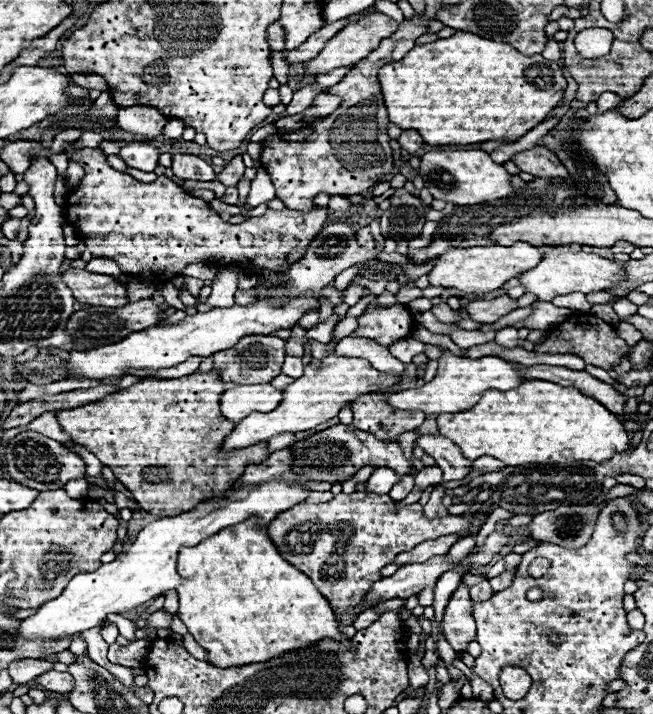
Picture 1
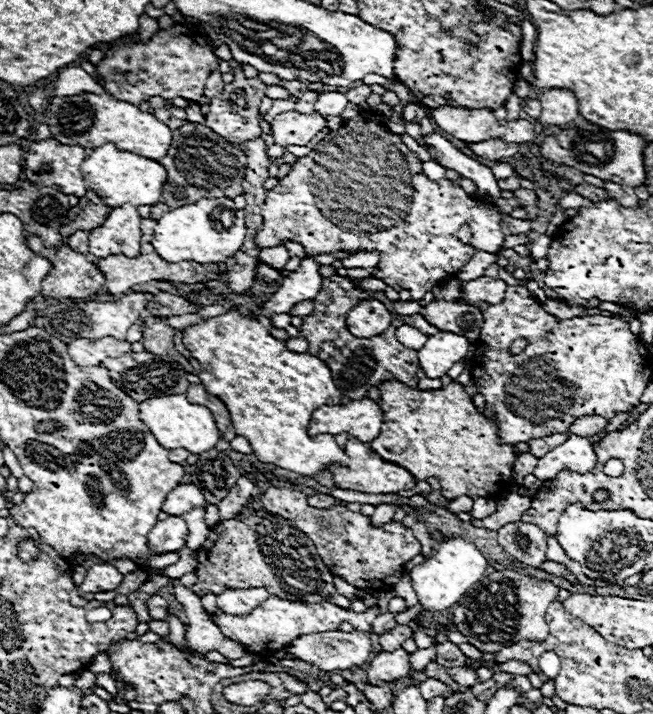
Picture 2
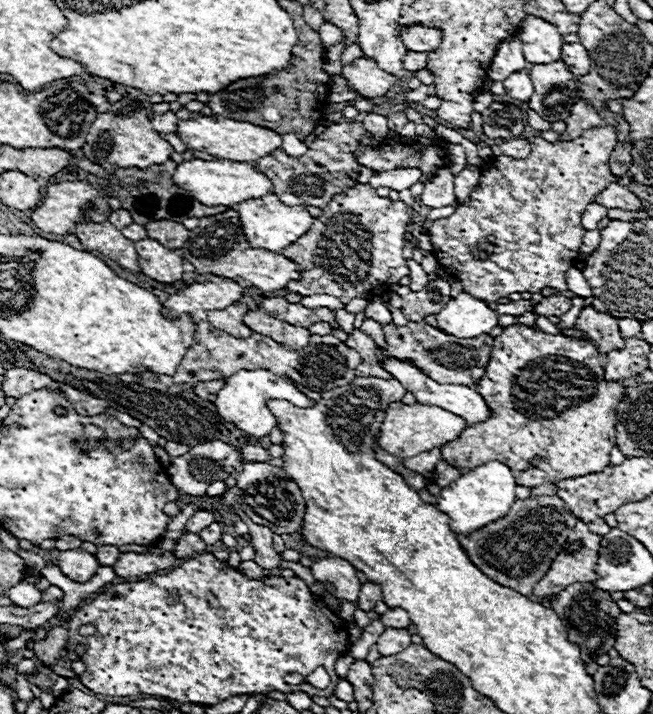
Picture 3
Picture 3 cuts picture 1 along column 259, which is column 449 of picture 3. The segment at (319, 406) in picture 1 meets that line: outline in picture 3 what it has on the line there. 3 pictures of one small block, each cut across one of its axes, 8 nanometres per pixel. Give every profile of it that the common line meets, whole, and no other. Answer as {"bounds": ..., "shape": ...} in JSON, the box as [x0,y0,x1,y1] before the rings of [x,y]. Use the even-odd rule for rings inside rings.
{"bounds":[378,402,466,460],"shape":[[[394,402],[386,410],[384,422],[380,426],[378,444],[390,456],[404,460],[404,458],[416,456],[420,452],[444,446],[450,440],[456,440],[462,434],[464,428],[466,428],[464,418],[458,418],[456,414],[450,414],[448,410],[442,410],[438,406],[422,406],[422,404],[408,406],[408,404],[402,404],[402,402]]]}

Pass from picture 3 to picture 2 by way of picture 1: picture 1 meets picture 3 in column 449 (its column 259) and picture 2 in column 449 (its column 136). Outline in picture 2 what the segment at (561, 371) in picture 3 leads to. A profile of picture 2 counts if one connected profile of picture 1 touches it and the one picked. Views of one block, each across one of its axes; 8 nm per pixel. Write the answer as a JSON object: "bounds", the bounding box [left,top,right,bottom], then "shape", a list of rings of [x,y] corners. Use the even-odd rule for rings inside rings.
{"bounds":[370,380,518,502],"shape":[[[452,380],[446,388],[430,392],[430,390],[408,388],[402,382],[382,382],[380,392],[382,392],[380,406],[384,410],[384,424],[380,436],[374,438],[374,442],[370,442],[376,454],[414,472],[414,478],[426,478],[426,476],[438,478],[442,495],[448,502],[460,496],[500,498],[510,490],[510,476],[512,476],[514,460],[518,458],[516,446],[498,442],[496,418],[488,418],[486,414],[478,412],[472,398],[462,388],[462,384]]]}

